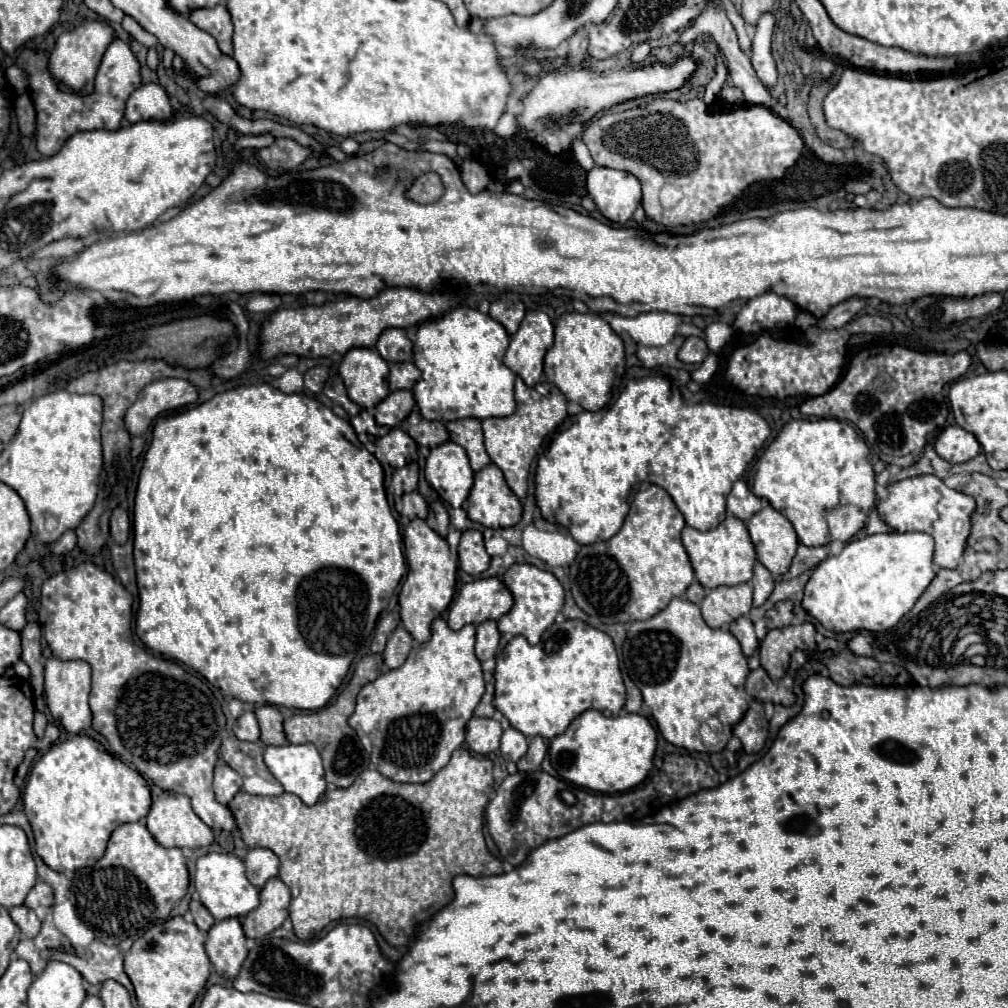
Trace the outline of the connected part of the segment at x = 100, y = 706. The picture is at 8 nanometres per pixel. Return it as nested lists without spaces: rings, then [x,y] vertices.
[[[85,562],[45,580],[41,590],[39,622],[53,656],[61,660],[83,660],[91,666],[93,688],[89,706],[93,712],[93,730],[107,738],[115,756],[159,788],[189,796],[195,814],[209,828],[233,832],[237,824],[229,806],[219,804],[211,790],[213,768],[221,746],[221,732],[225,730],[221,706],[211,688],[197,676],[183,670],[177,662],[155,658],[133,642],[131,602],[131,594],[119,582],[115,582],[111,574],[99,570],[91,562]]]

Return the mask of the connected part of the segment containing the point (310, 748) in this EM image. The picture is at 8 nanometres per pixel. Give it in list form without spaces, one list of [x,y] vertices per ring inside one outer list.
[[[285,744],[285,746],[267,746],[265,748],[265,764],[269,772],[283,784],[285,792],[299,796],[305,804],[315,804],[317,798],[325,790],[323,780],[323,764],[317,748],[313,744]]]

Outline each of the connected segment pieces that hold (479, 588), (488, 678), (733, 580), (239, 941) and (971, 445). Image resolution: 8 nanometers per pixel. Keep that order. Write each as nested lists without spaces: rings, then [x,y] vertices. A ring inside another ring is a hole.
[[[481,578],[461,588],[447,610],[451,630],[461,630],[465,624],[481,624],[499,620],[513,606],[513,596],[499,578]]]
[[[485,670],[485,694],[483,694],[483,698],[481,698],[481,702],[477,704],[477,708],[475,708],[475,716],[485,716],[485,718],[491,718],[493,714],[495,714],[495,708],[493,708],[493,704],[491,704],[491,700],[493,700],[493,676],[491,676],[491,672],[489,670]]]
[[[727,516],[717,528],[709,532],[699,532],[695,528],[685,526],[681,532],[683,546],[689,554],[691,566],[695,576],[703,588],[717,588],[717,586],[737,586],[749,582],[753,576],[753,562],[755,562],[755,548],[751,544],[747,526],[743,520],[735,516]]]
[[[229,918],[215,922],[213,930],[209,930],[205,950],[215,972],[225,980],[235,980],[247,958],[245,934],[239,920]]]
[[[945,426],[933,448],[947,462],[959,464],[977,456],[981,450],[981,444],[971,432],[963,430],[961,426]]]

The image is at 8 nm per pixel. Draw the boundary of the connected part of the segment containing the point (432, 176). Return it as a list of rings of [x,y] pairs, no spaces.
[[[425,172],[419,178],[415,178],[411,188],[405,192],[405,196],[411,198],[413,202],[429,204],[429,202],[437,202],[443,196],[443,192],[445,186],[441,182],[441,176],[435,172]]]

